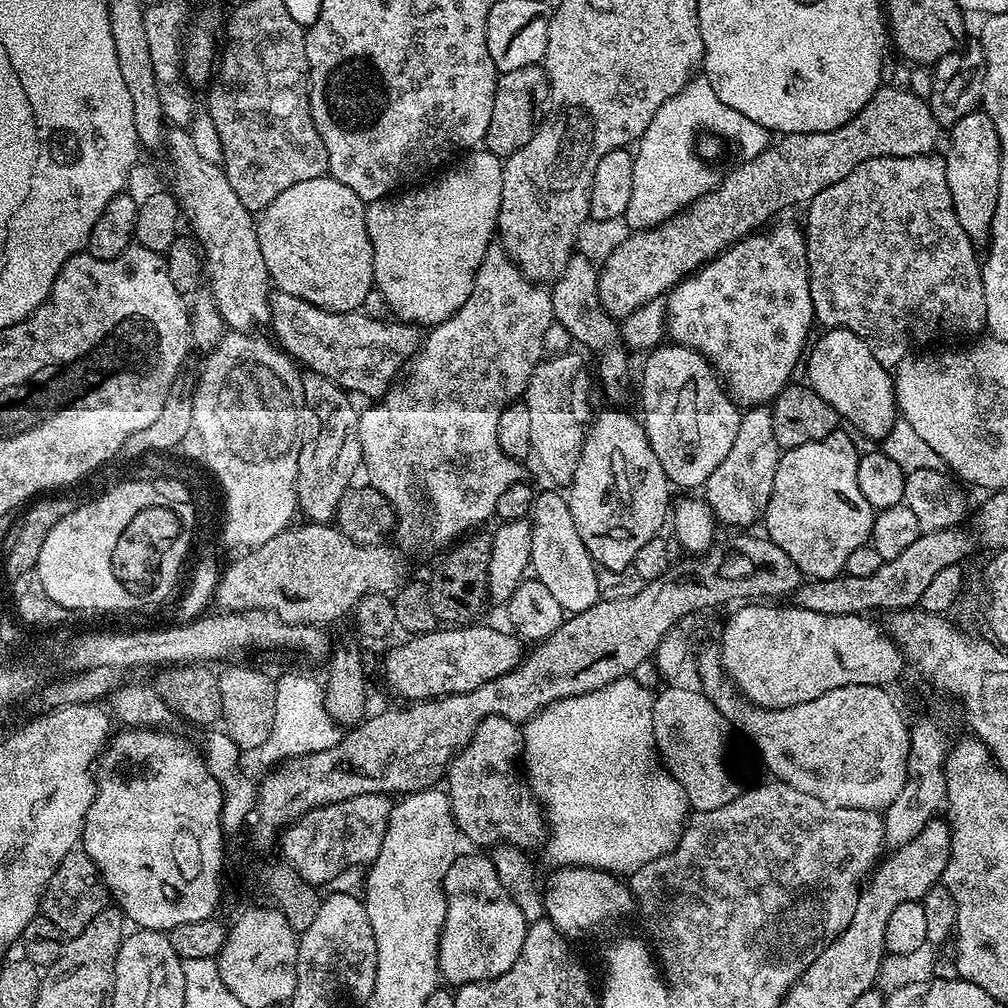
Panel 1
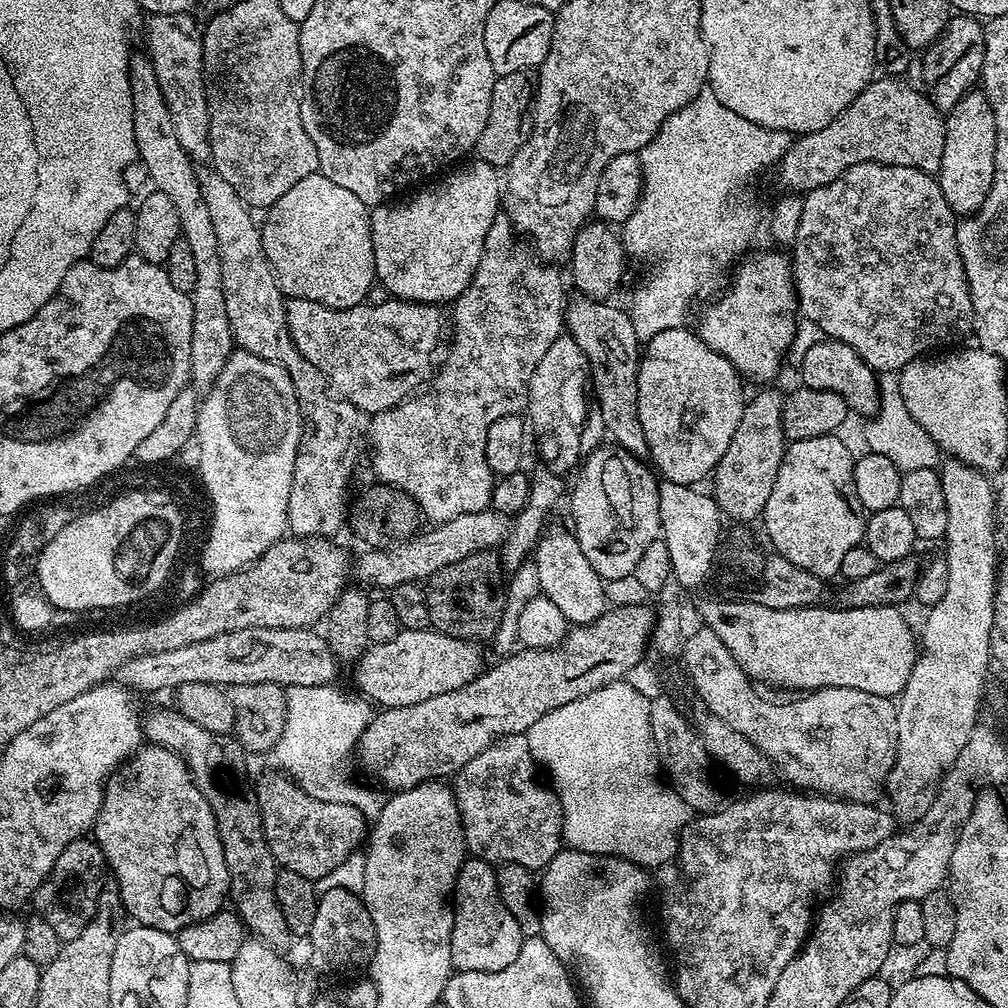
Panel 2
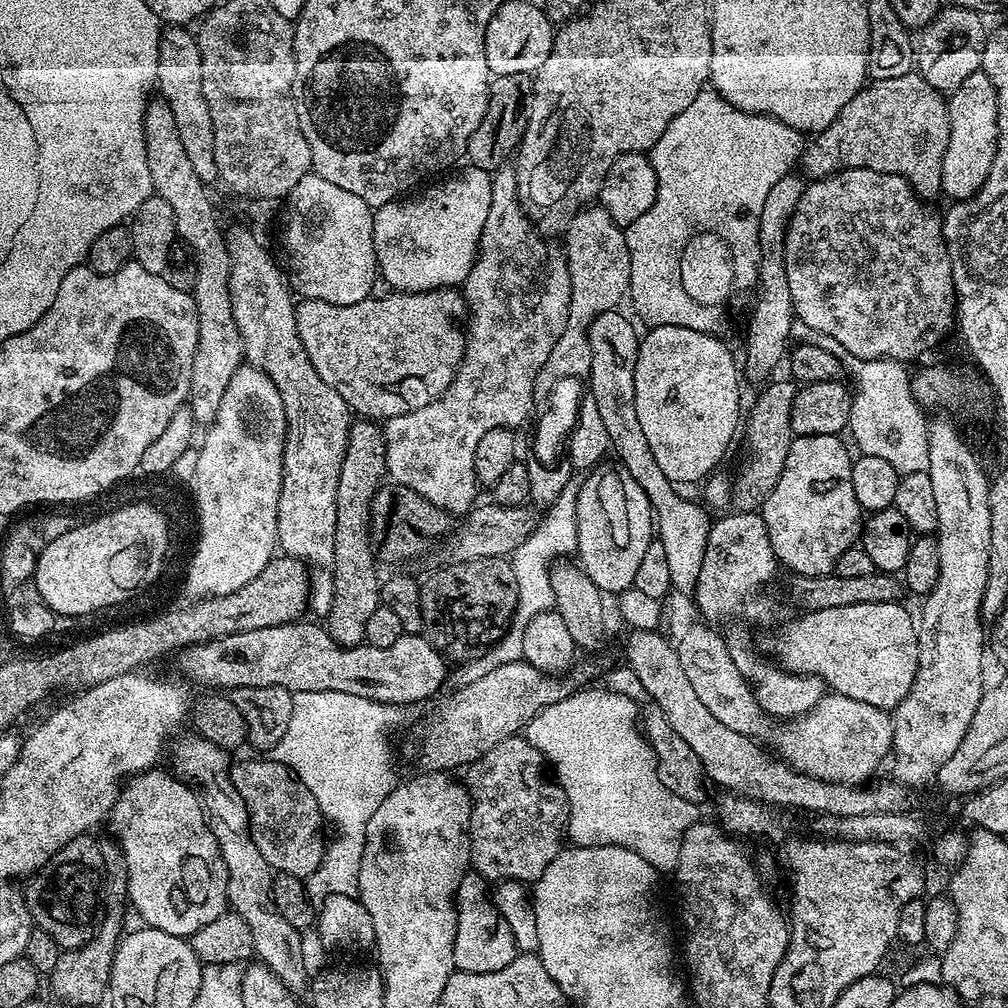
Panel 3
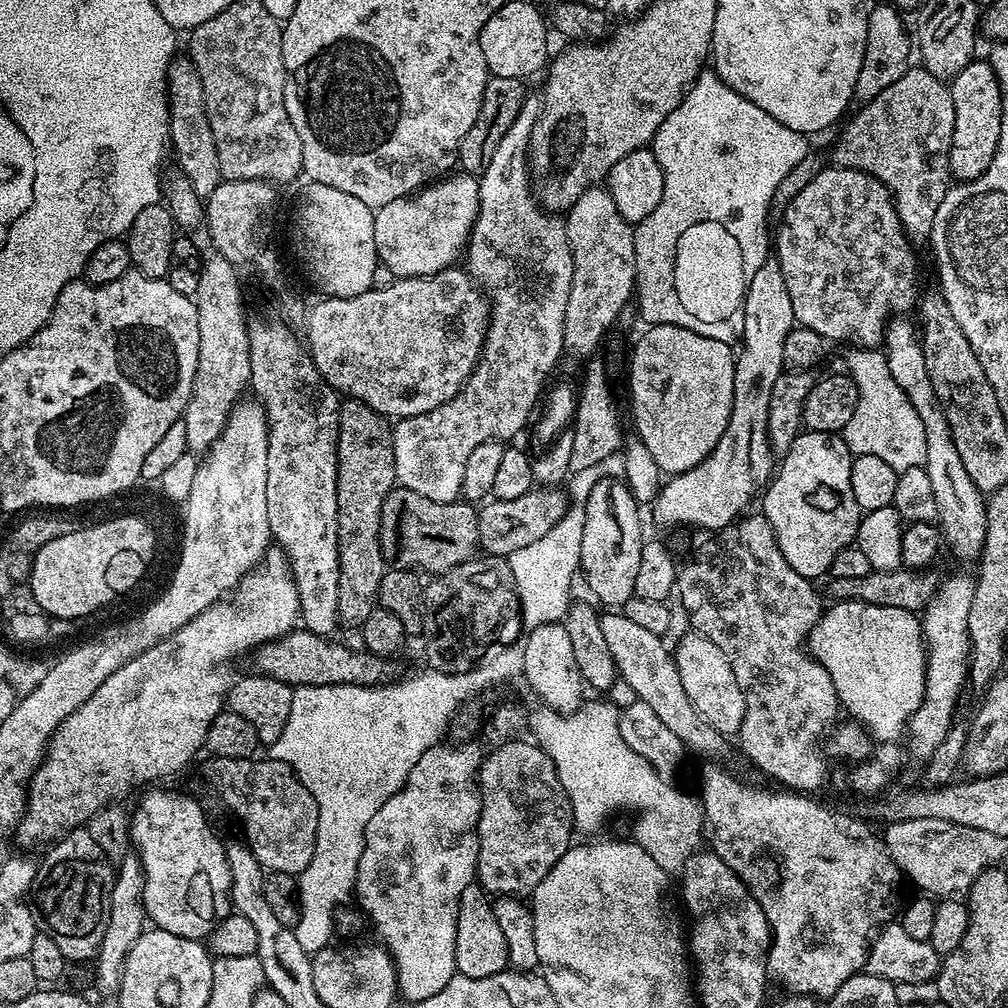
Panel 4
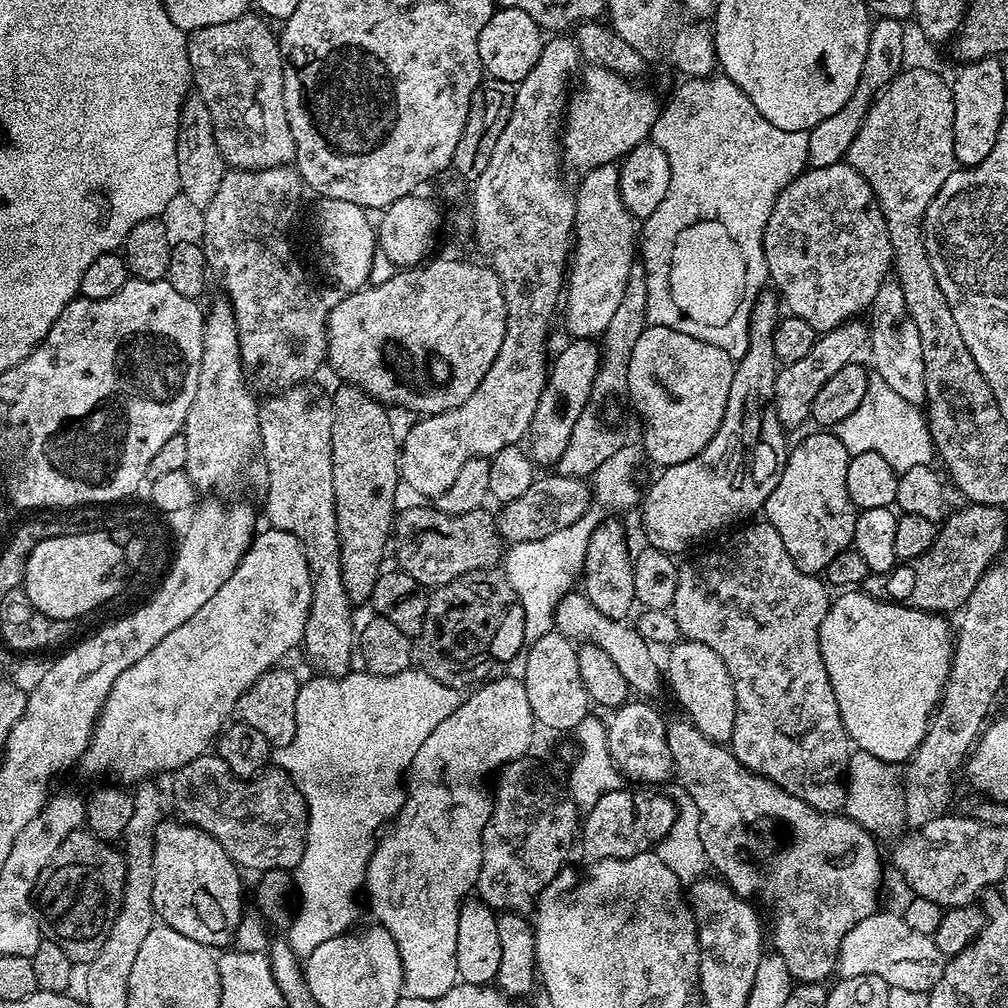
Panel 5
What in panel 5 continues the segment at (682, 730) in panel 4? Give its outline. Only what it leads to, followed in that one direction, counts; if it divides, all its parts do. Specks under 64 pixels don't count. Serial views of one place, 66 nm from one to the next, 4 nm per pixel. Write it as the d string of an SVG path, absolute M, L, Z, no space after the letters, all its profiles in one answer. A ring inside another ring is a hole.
M572 590L561 597L557 603L554 617L555 631L567 636L573 642L591 642L598 645L618 666L619 673L625 678L633 693L641 692L641 697L652 698L662 688L662 668L656 665L653 645L642 638L642 634L631 623L624 620L611 620L590 603L583 591Z

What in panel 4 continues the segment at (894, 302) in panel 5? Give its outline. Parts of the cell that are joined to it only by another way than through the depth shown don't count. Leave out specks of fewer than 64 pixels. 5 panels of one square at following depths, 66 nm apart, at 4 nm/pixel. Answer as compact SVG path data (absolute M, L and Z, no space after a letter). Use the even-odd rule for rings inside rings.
M891 319L885 327L884 353L890 374L910 398L911 405L925 427L926 460L923 468L930 474L930 482L934 486L934 500L938 502L938 527L947 547L949 544L962 559L979 557L987 532L985 493L980 492L971 480L962 464L962 458L959 457L944 407L934 394L933 383L928 378L924 347L915 323L896 319Z

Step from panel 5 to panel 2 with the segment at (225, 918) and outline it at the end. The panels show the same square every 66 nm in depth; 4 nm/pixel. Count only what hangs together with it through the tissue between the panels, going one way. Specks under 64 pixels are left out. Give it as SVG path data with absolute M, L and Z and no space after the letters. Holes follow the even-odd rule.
M156 744L141 746L108 777L108 782L104 785L104 797L102 798L100 813L96 815L94 839L101 854L104 855L104 863L110 869L110 876L116 879L113 880L114 886L122 894L125 913L131 919L133 916L136 919L133 921L137 925L176 934L180 928L202 919L208 919L225 907L228 896L228 875L226 874L226 858L222 854L222 844L216 833L216 819L211 806L208 805L202 794L202 790L194 783L192 775L188 773L188 767L184 765L183 758L178 754L165 748L159 748Z

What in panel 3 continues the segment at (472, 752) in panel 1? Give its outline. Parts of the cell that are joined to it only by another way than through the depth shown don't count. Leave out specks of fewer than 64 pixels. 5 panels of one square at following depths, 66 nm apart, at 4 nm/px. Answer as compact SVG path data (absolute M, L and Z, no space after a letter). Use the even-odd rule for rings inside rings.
M517 734L498 742L494 750L486 750L482 758L467 765L466 787L472 799L470 814L471 867L489 882L522 880L535 882L554 862L554 858L565 847L568 831L568 799L562 786L550 775L544 755L523 735Z

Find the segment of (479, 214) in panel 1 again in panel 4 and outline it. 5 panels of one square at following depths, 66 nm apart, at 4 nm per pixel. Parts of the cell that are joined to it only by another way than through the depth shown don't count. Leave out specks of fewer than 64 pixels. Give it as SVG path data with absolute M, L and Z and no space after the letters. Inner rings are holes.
M448 174L439 182L429 183L410 196L394 198L394 202L386 202L375 209L374 246L379 263L389 268L393 277L409 278L412 276L433 276L453 267L456 260L465 255L468 247L468 236L472 232L474 222L478 218L480 205L480 181L472 174Z

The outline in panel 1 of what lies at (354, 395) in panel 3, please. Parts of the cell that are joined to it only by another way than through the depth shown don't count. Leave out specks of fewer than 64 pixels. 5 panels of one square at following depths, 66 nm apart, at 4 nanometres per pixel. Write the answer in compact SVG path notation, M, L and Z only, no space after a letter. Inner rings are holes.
M279 290L269 295L268 301L272 311L271 335L297 365L330 378L330 382L349 394L369 396L367 399L372 402L385 396L388 389L397 383L422 339L417 325L395 318L377 318L359 310L331 312Z

